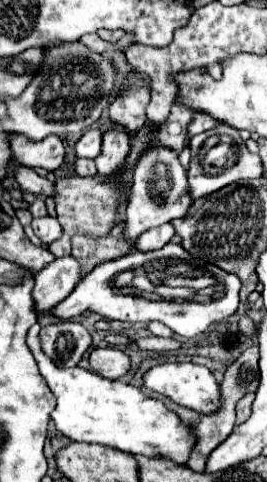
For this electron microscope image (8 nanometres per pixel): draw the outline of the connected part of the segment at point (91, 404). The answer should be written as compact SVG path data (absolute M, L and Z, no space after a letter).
M35 324L29 334L27 334L27 346L29 350L33 352L37 364L39 364L39 370L41 370L41 376L45 378L49 390L53 392L55 400L57 400L57 406L55 410L51 412L51 418L55 422L55 428L67 436L69 440L73 442L93 442L93 444L101 444L101 446L109 446L109 448L117 448L121 452L129 452L129 454L141 454L141 456L147 456L147 458L169 458L173 460L175 464L187 464L189 460L189 454L195 446L195 430L193 426L185 424L177 412L173 412L171 408L167 408L161 400L153 398L153 396L147 396L145 392L141 392L139 388L131 386L131 384L121 384L119 380L105 380L89 370L83 370L79 366L75 368L57 368L53 366L53 362L43 354L41 346L39 346L39 324Z

